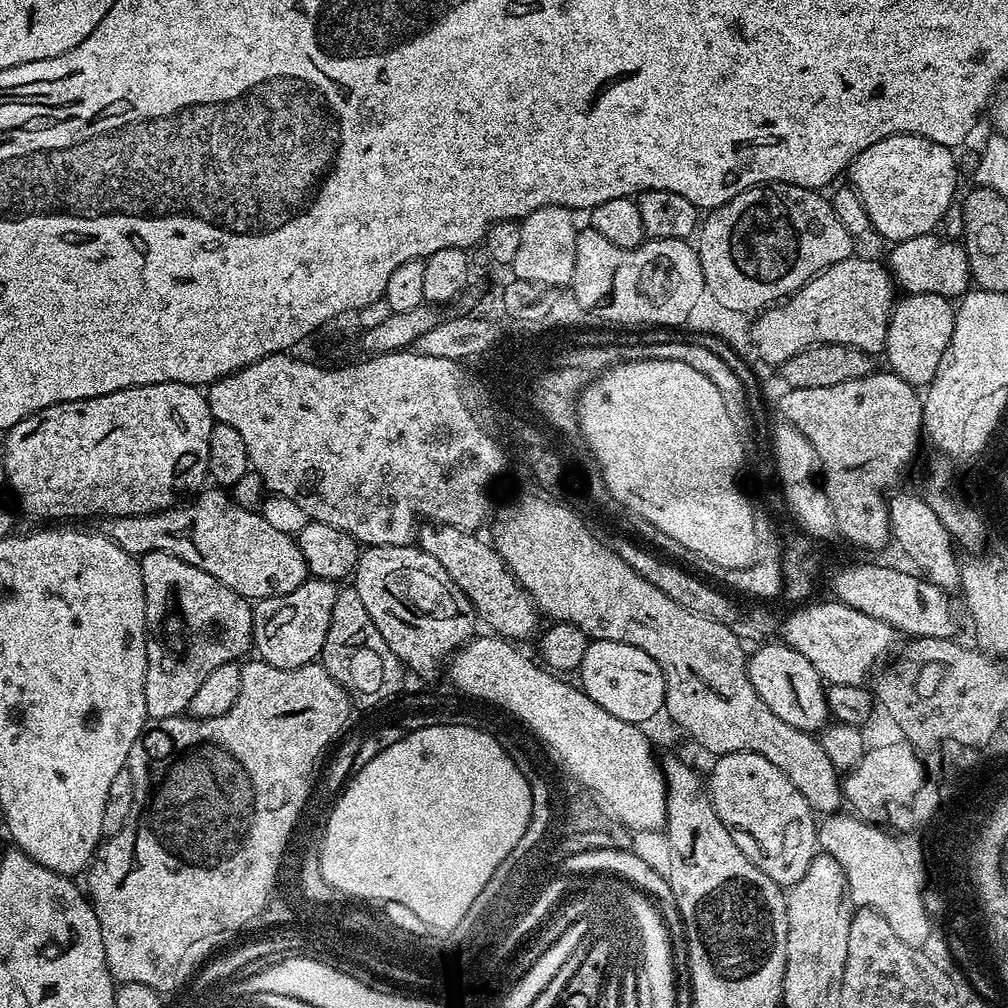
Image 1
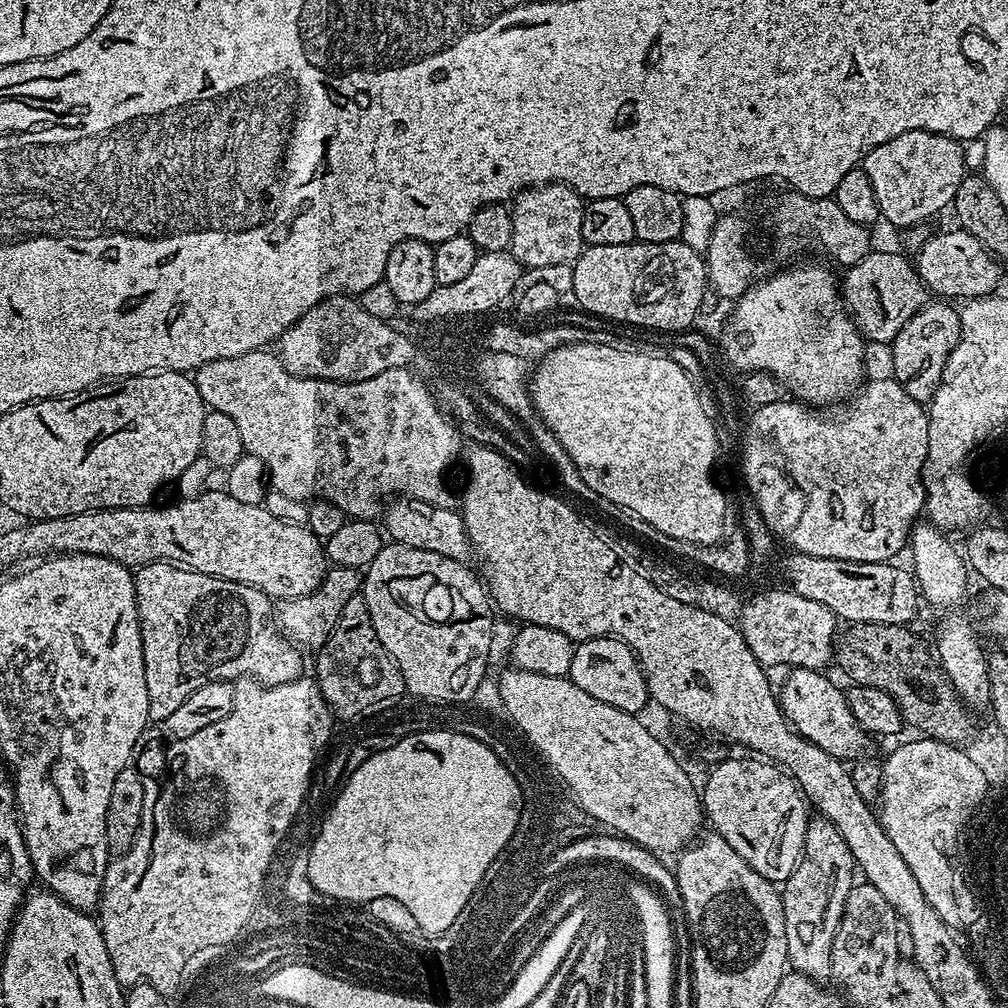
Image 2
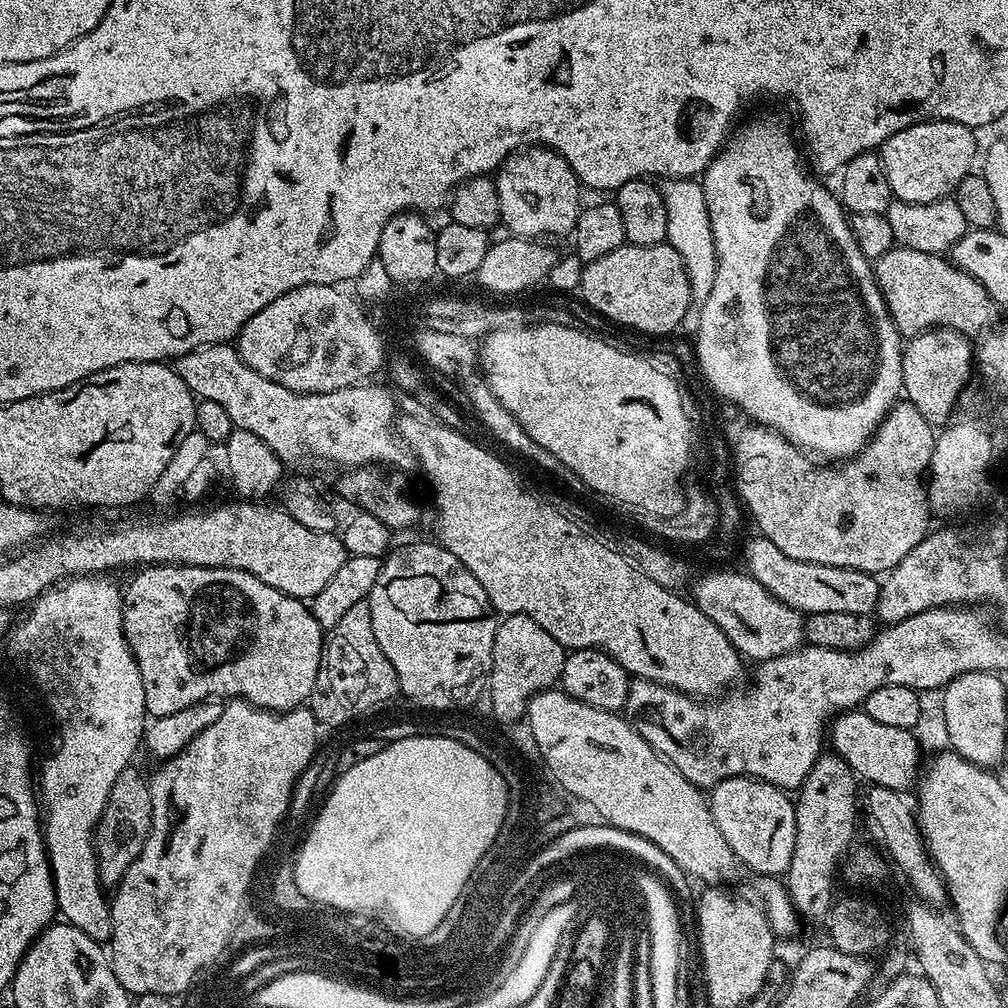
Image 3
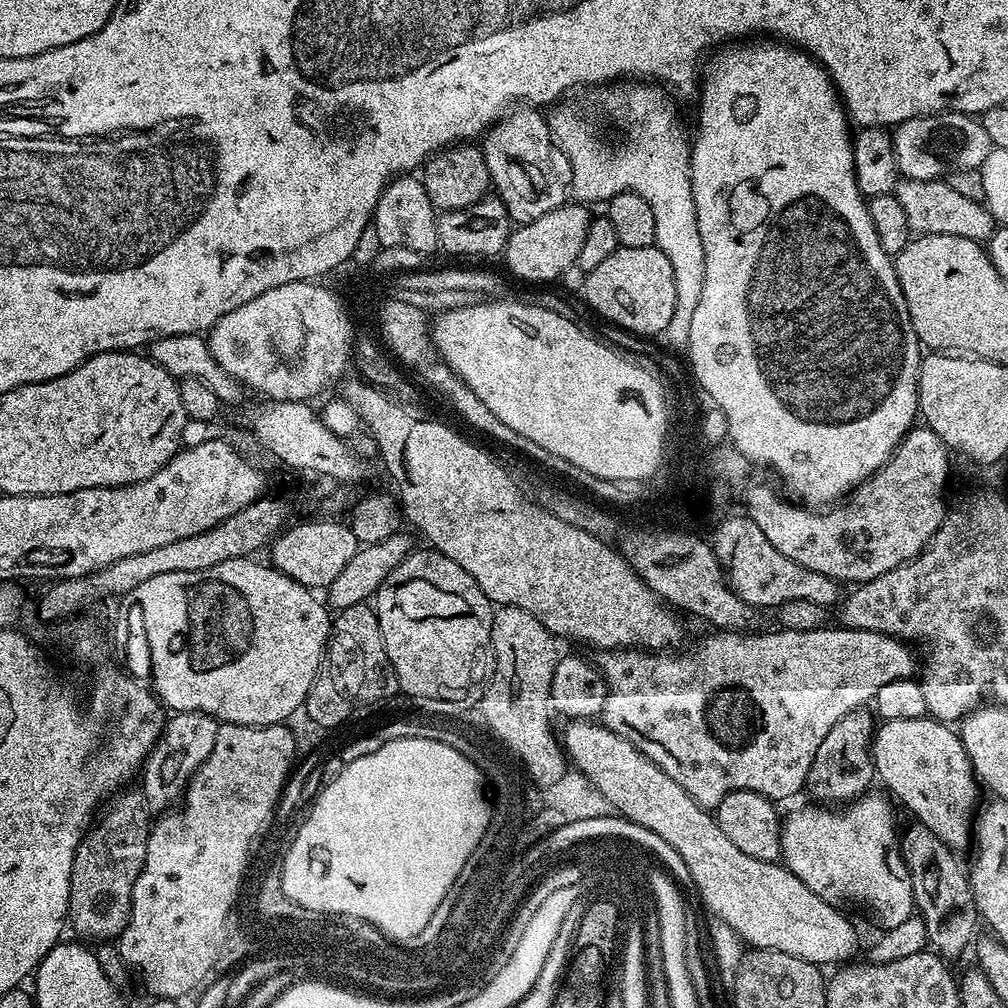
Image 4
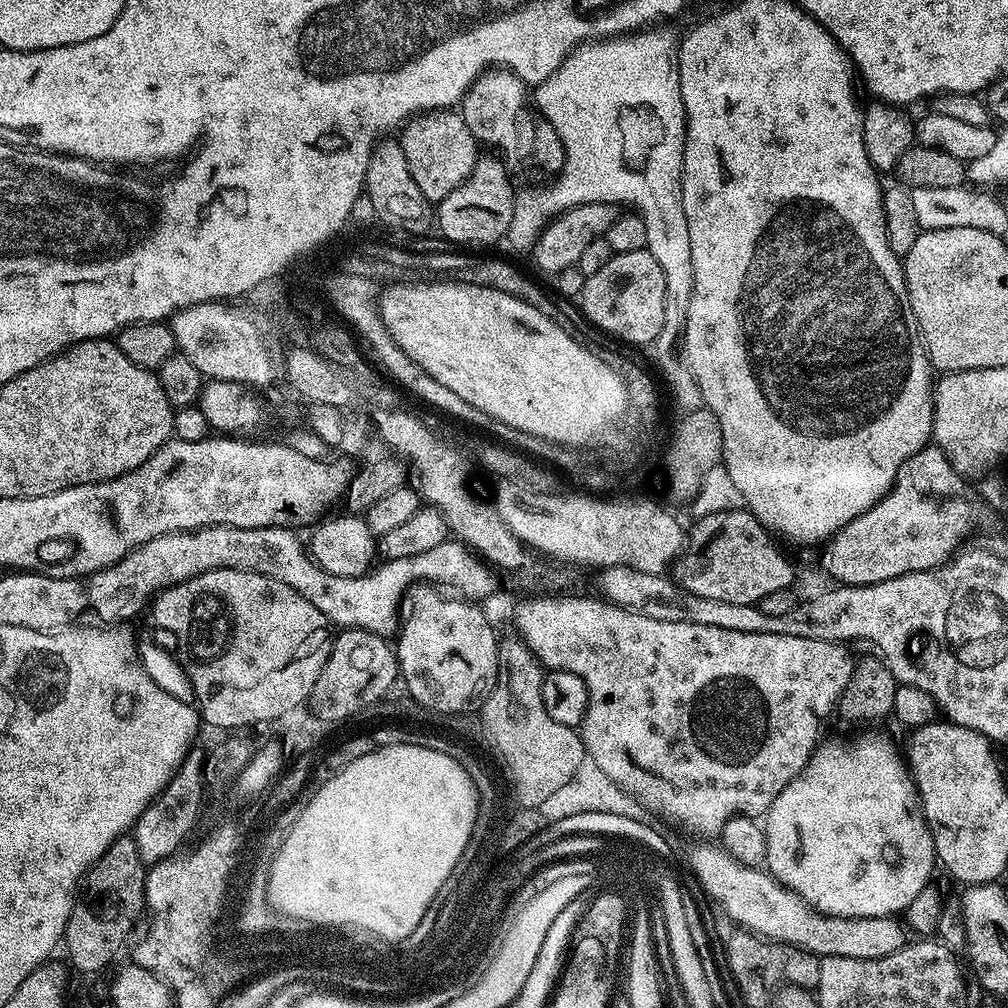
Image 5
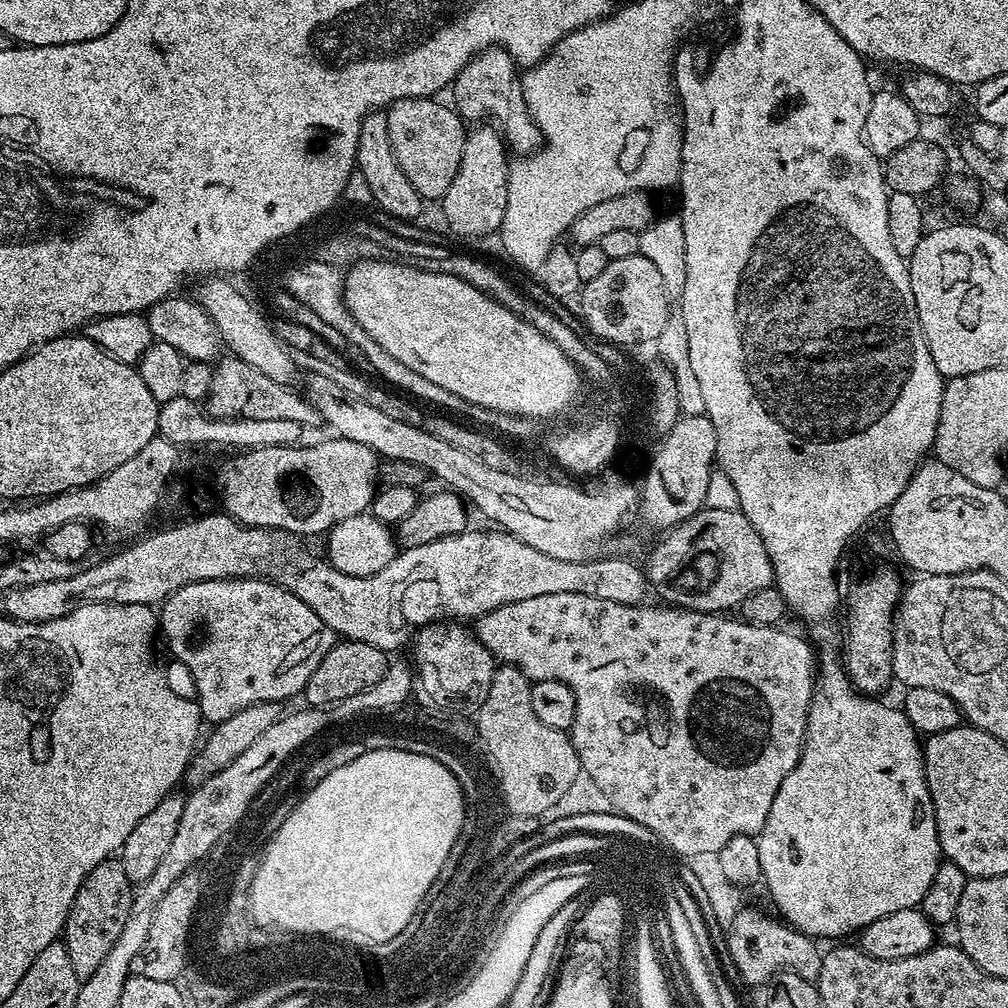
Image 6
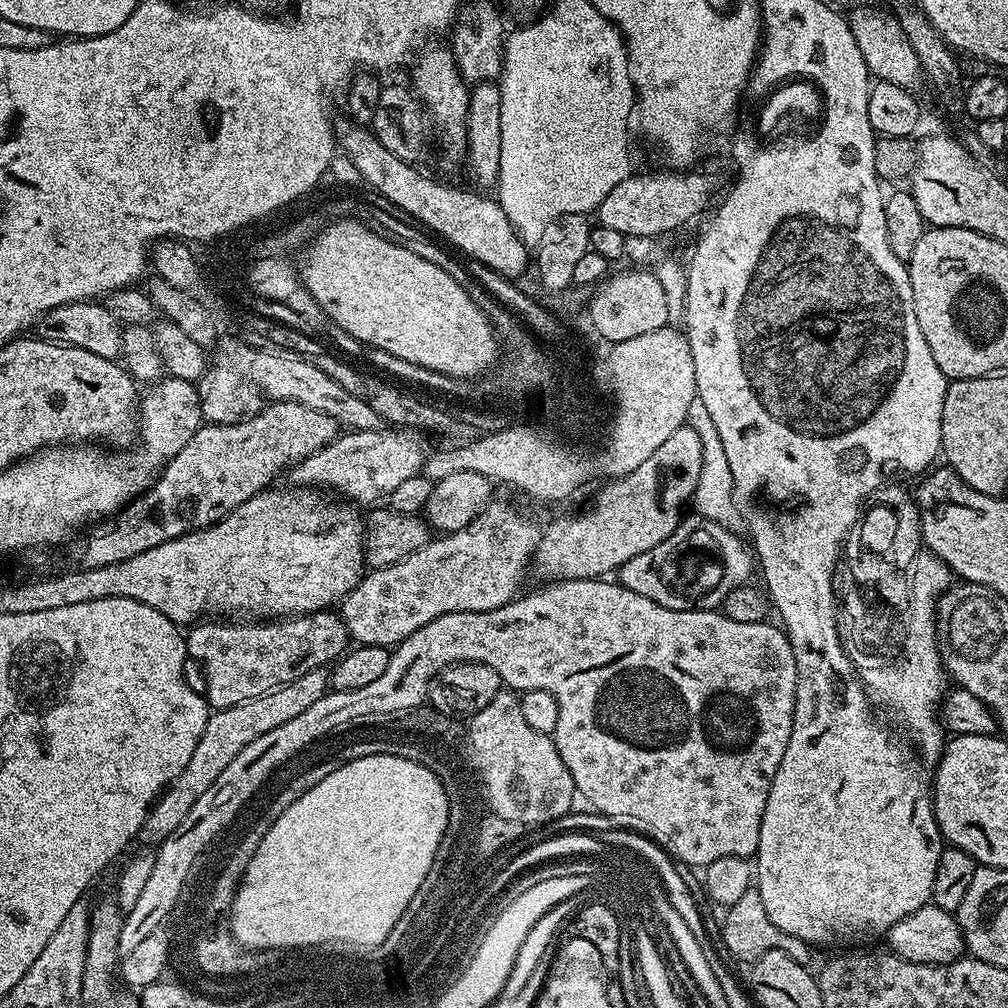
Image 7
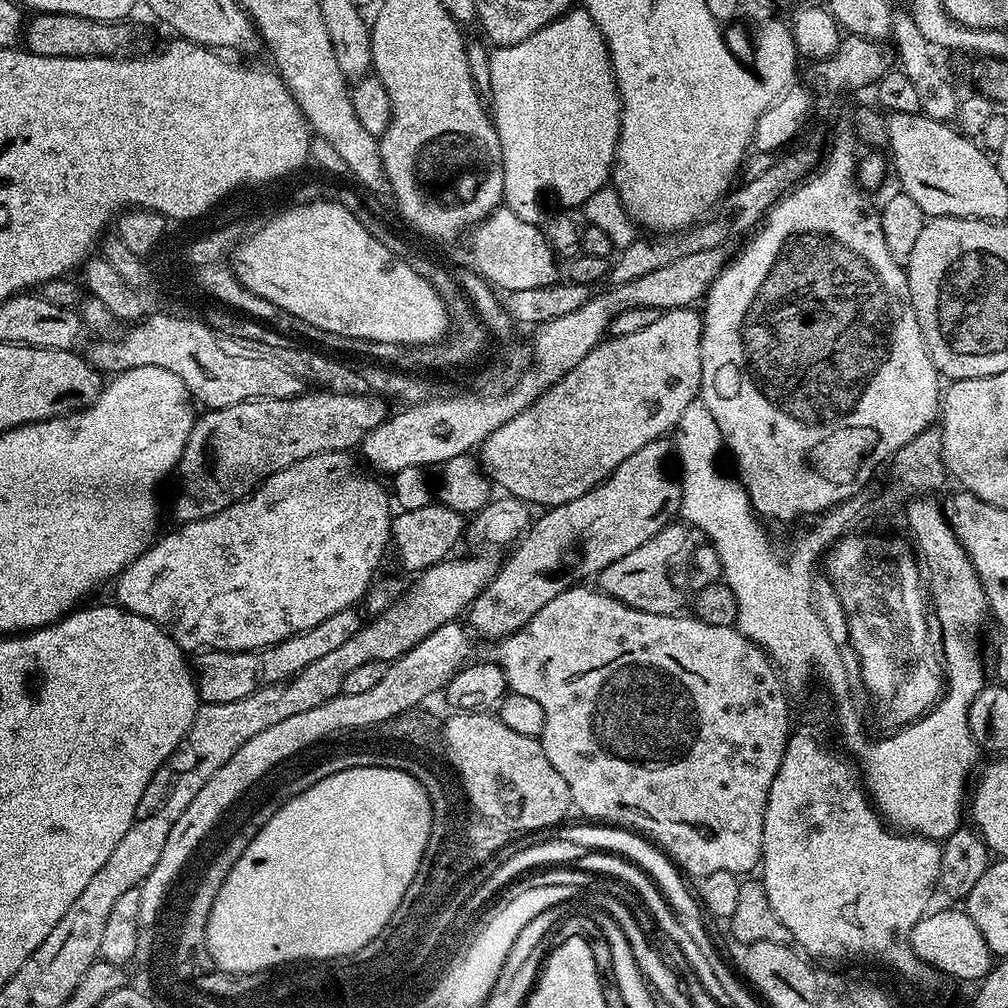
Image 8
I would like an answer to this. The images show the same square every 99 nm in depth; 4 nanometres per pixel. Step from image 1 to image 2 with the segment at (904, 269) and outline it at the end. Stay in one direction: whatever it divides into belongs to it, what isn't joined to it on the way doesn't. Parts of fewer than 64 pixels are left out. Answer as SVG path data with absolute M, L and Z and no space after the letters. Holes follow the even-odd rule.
M953 227L953 232L940 232L932 236L914 256L914 267L920 276L920 282L929 293L937 292L937 297L964 296L975 298L991 296L1000 284L1001 261L993 256L987 248L974 238L974 234L965 232L963 228Z

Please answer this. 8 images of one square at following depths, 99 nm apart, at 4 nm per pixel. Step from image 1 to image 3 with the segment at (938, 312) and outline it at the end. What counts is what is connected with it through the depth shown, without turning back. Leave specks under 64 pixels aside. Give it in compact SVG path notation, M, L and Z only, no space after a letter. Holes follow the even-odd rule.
M930 328L911 337L904 345L904 361L902 362L903 395L907 403L912 404L922 414L926 423L933 426L943 426L949 423L953 400L956 392L961 392L967 386L967 379L974 371L974 344L969 337L955 332L953 328Z

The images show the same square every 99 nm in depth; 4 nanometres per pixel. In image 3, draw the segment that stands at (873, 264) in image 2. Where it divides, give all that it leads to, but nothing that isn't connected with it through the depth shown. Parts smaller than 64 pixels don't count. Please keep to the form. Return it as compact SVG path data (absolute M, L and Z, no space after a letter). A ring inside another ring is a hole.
M894 246L874 261L874 271L880 292L888 303L888 312L892 315L897 330L905 337L914 337L930 328L953 328L955 332L961 332L966 337L976 338L987 333L997 323L998 309L990 294L986 294L984 287L973 276L963 272L951 259L943 255Z

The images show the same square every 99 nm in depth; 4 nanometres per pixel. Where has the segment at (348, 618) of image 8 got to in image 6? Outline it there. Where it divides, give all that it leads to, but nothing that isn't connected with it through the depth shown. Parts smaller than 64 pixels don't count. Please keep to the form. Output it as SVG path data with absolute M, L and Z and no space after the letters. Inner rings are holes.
M233 578L230 580L203 580L202 582L194 582L182 586L175 592L173 596L163 601L162 607L158 612L158 628L168 639L168 648L188 667L188 672L192 676L200 676L204 672L204 668L208 671L208 696L199 697L201 717L205 721L209 720L209 725L215 726L223 722L226 718L230 718L232 714L255 704L270 702L285 702L291 696L299 697L304 691L306 682L310 682L310 674L314 674L314 670L318 666L318 662L322 662L322 658L326 658L326 654L334 643L334 633L332 629L326 626L326 622L322 622L322 618L318 618L318 614L314 614L314 610L310 610L310 606L306 606L306 602L302 602L302 598L298 598L293 592L288 592L281 584L273 584L270 580L263 578Z

